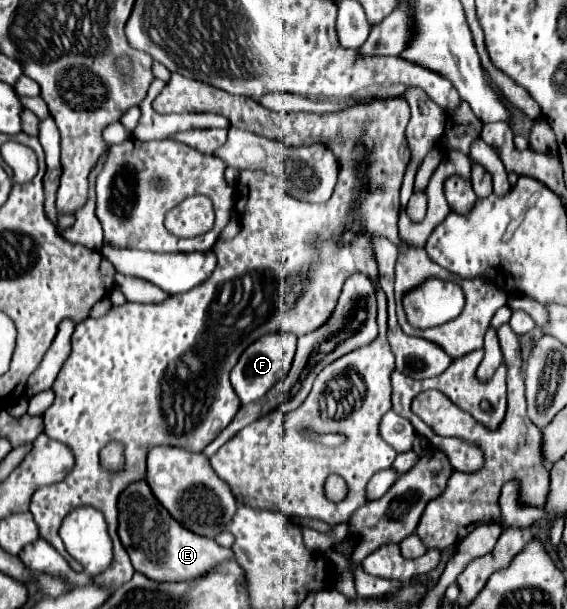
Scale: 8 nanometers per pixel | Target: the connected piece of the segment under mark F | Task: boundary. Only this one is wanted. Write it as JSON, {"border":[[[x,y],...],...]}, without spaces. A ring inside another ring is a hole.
{"border":[[[280,332],[266,334],[244,350],[244,354],[240,356],[238,364],[232,368],[232,374],[230,374],[232,386],[234,386],[242,406],[262,398],[284,374],[288,374],[288,370],[292,366],[294,352],[296,352],[296,336],[294,334],[280,334]]]}

